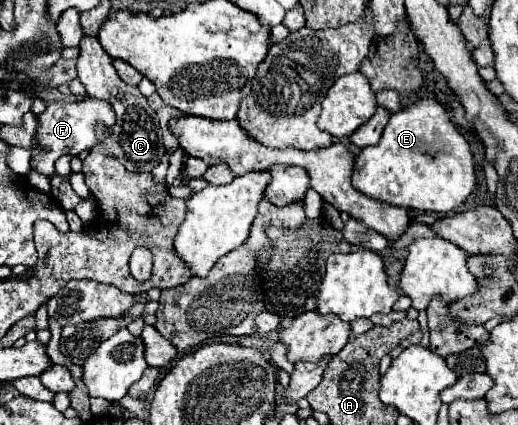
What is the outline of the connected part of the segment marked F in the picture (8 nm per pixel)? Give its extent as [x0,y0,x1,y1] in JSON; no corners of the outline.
[32,99,114,175]

